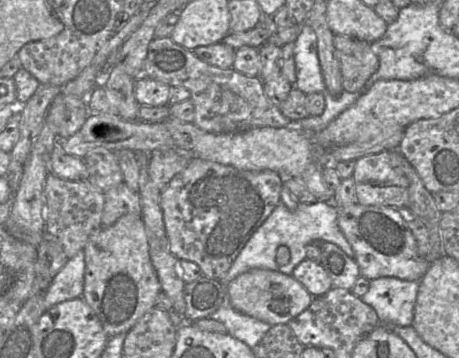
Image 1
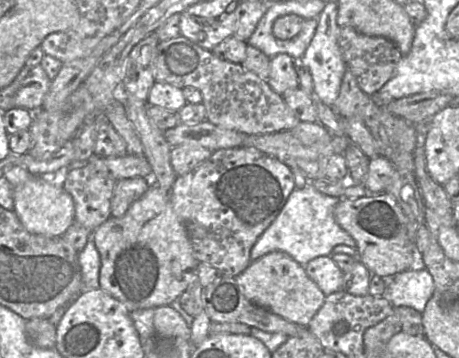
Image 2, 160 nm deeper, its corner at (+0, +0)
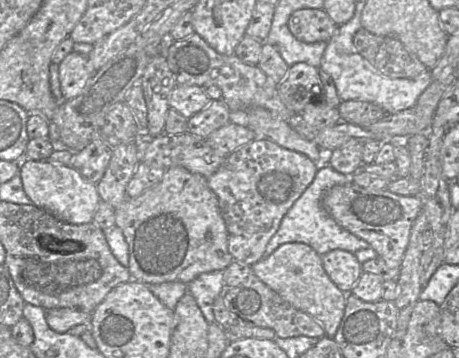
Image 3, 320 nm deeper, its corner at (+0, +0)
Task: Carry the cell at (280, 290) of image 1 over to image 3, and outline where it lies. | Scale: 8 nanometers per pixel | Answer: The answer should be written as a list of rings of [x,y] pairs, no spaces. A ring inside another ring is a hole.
[[[301,242],[279,246],[271,255],[252,265],[252,274],[275,291],[294,308],[322,324],[325,335],[333,337],[344,315],[347,294],[341,291],[323,268],[322,256]]]

